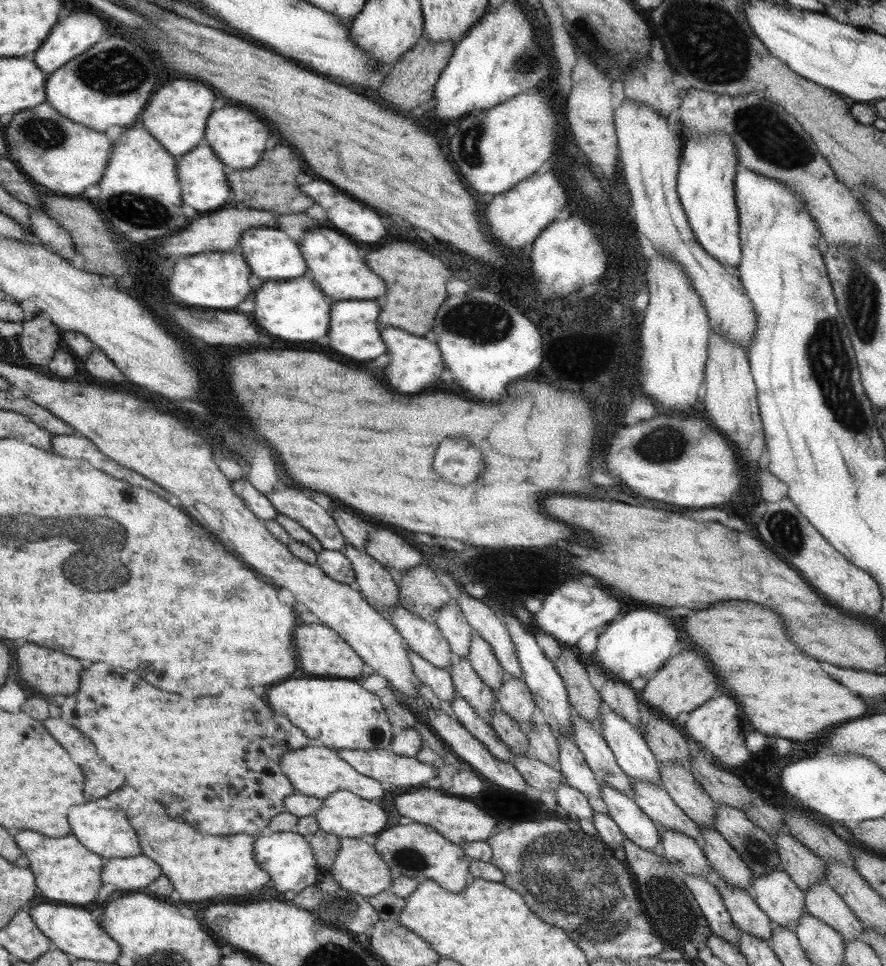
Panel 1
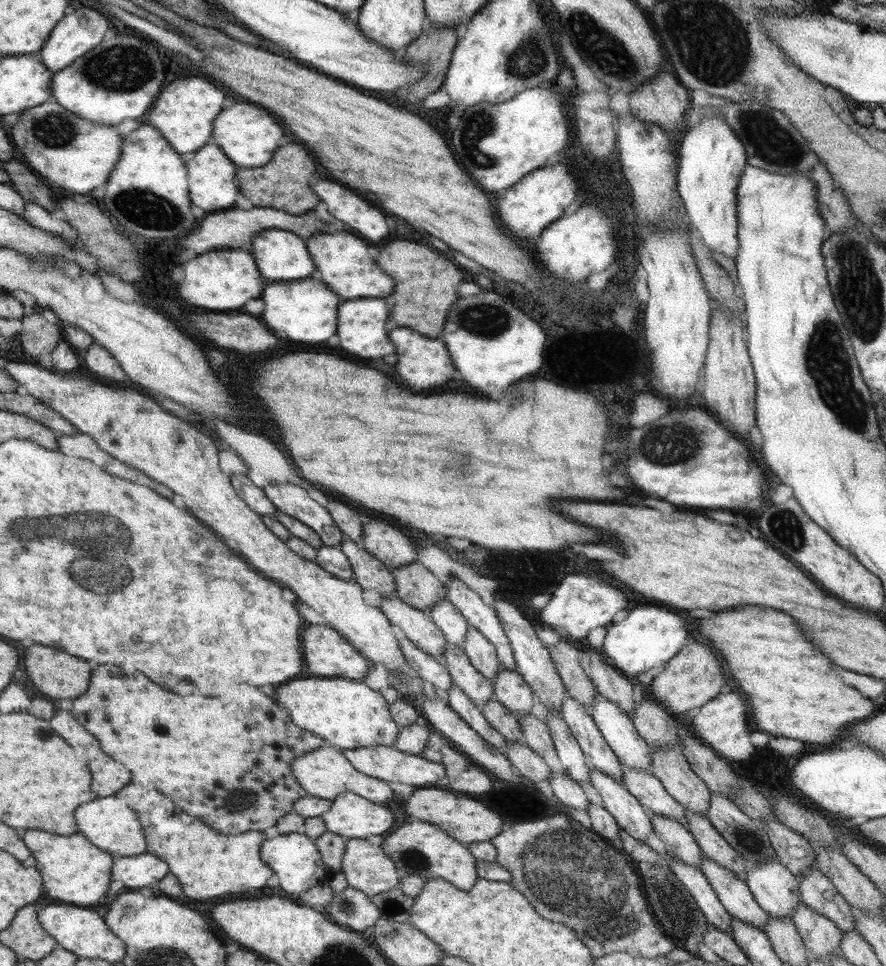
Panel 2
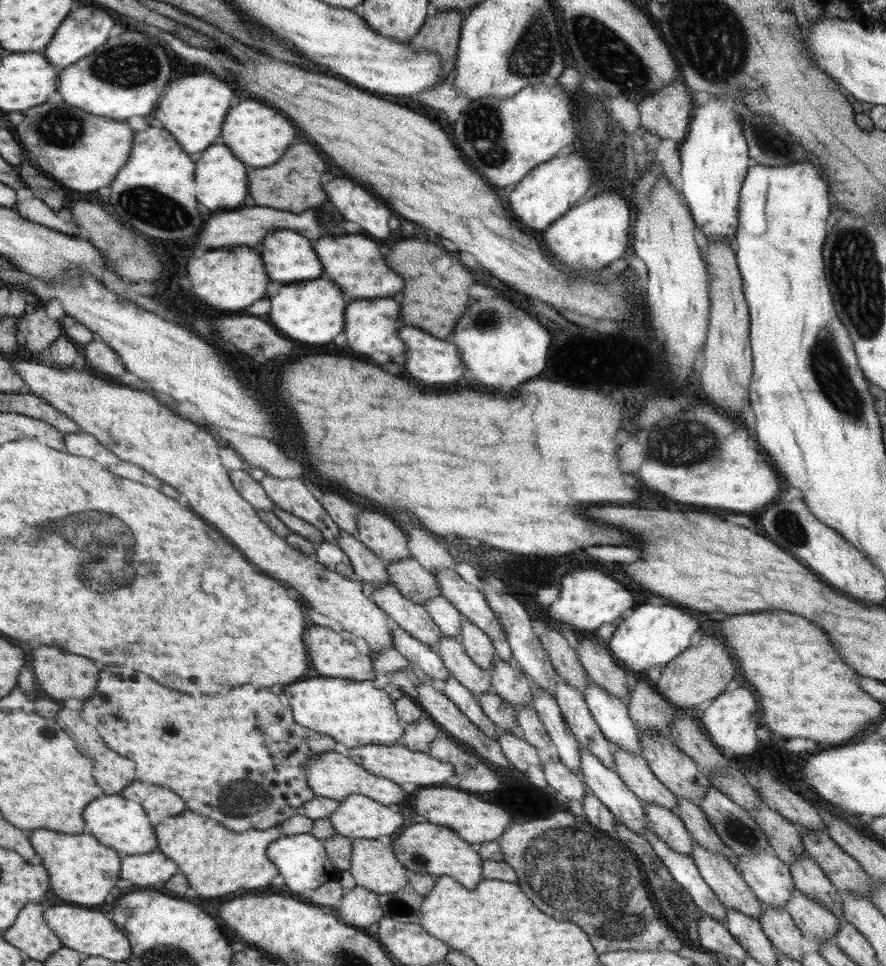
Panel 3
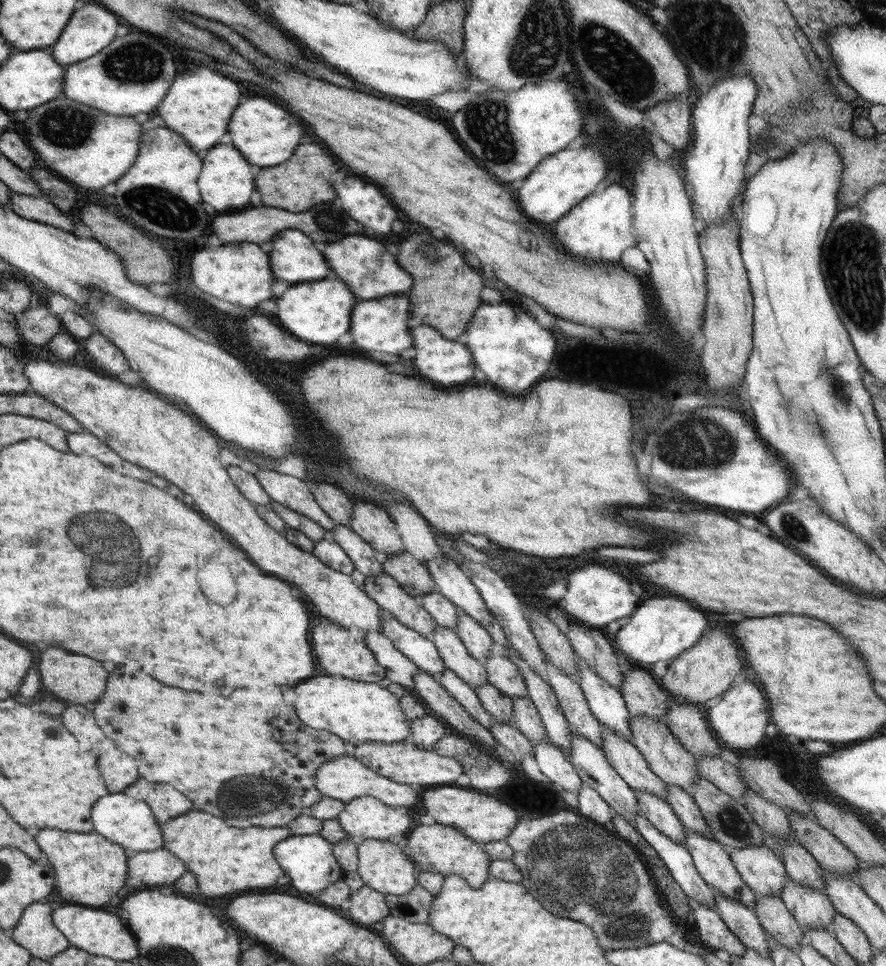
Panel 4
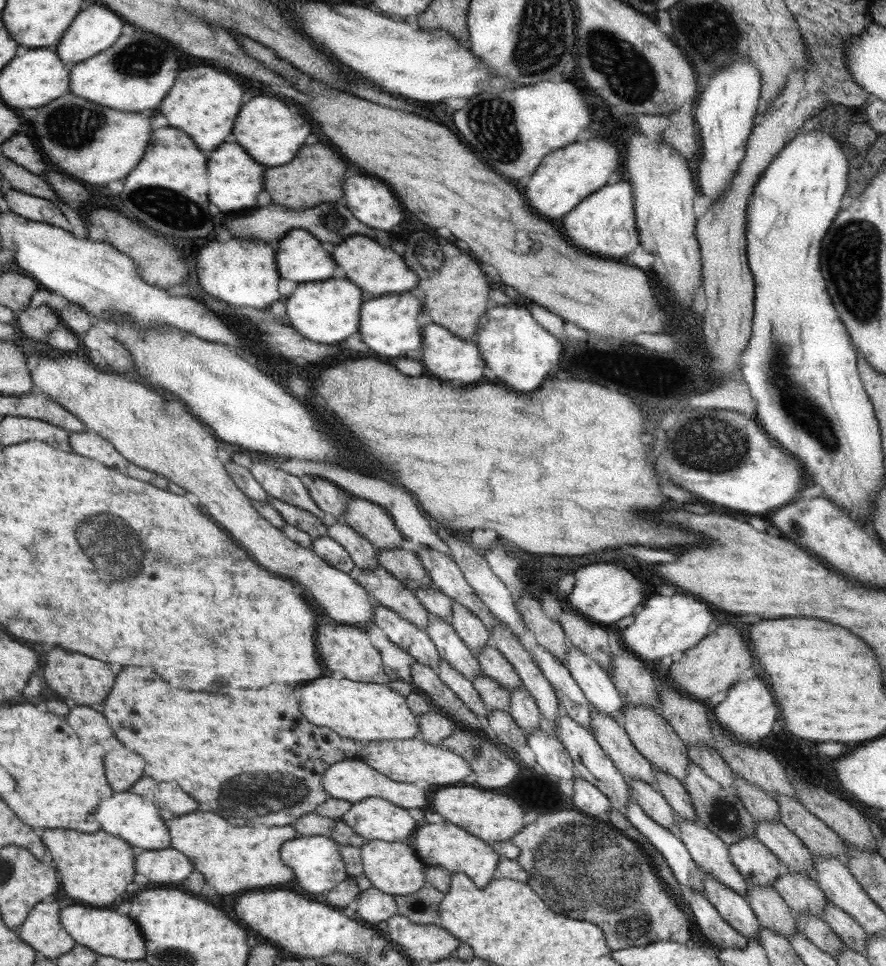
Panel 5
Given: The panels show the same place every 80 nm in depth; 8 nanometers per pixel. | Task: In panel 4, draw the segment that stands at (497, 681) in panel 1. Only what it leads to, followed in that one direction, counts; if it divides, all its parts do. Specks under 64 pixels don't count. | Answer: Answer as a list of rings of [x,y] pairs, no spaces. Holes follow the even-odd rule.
[[[458,608],[458,624],[456,632],[467,648],[472,658],[484,663],[490,655],[490,646],[492,646],[493,638],[488,631],[480,626],[477,620],[468,616],[463,610]]]

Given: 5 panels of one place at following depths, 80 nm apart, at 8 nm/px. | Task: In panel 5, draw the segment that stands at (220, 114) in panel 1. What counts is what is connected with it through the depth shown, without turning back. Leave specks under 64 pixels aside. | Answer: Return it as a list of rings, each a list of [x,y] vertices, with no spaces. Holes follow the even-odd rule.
[[[256,96],[244,104],[244,112],[240,112],[240,120],[236,120],[236,136],[238,144],[244,144],[256,160],[264,166],[282,166],[288,164],[300,150],[300,146],[306,144],[306,138],[310,136],[312,126],[304,120],[304,116],[292,112],[290,106],[286,106],[282,100],[270,98],[270,96]]]

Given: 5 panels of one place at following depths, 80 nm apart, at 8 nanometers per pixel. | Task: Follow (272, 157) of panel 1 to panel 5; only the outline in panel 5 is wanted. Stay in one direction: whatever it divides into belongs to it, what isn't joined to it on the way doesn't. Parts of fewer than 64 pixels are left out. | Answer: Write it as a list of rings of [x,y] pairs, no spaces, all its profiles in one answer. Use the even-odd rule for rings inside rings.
[[[324,144],[304,146],[300,148],[300,156],[296,156],[292,164],[286,164],[280,168],[268,168],[268,194],[274,204],[280,204],[292,210],[306,210],[322,202],[336,202],[338,198],[342,198],[340,176],[344,172],[346,172],[346,162],[332,148]]]

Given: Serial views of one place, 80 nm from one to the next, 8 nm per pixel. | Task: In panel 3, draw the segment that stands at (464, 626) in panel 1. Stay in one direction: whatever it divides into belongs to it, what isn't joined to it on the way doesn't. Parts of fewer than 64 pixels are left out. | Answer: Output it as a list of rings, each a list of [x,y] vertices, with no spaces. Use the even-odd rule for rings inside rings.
[[[437,596],[422,605],[443,636],[459,637],[464,616],[445,596]]]

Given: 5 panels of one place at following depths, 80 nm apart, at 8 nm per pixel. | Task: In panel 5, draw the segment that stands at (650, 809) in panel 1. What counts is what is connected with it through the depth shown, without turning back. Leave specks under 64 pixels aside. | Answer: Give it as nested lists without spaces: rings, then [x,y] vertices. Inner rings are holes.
[[[591,708],[590,716],[595,740],[625,779],[642,781],[659,791],[652,763],[632,745],[621,721],[617,722],[594,708]]]

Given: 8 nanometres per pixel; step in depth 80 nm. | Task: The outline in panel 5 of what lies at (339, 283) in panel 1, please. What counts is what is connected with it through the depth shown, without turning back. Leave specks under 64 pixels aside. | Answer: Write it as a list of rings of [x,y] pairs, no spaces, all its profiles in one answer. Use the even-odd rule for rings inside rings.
[[[356,235],[346,238],[341,244],[330,245],[329,248],[336,265],[346,272],[345,278],[354,281],[363,290],[366,300],[383,295],[416,292],[418,275],[408,268],[408,264],[404,264],[400,254],[390,250],[390,246],[382,246],[368,236]]]

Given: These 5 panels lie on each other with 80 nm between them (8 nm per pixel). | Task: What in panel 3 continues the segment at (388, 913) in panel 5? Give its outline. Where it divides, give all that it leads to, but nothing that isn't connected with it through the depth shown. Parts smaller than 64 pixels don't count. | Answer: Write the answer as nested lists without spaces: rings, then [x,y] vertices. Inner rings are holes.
[[[356,886],[342,895],[338,916],[344,924],[367,930],[370,924],[376,924],[384,917],[385,912],[380,906],[378,894]]]

